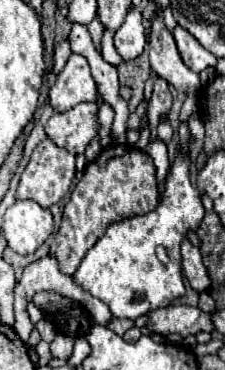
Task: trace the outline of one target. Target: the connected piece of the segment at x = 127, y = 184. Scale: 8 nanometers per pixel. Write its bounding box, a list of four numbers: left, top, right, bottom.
[50,144,158,274]

